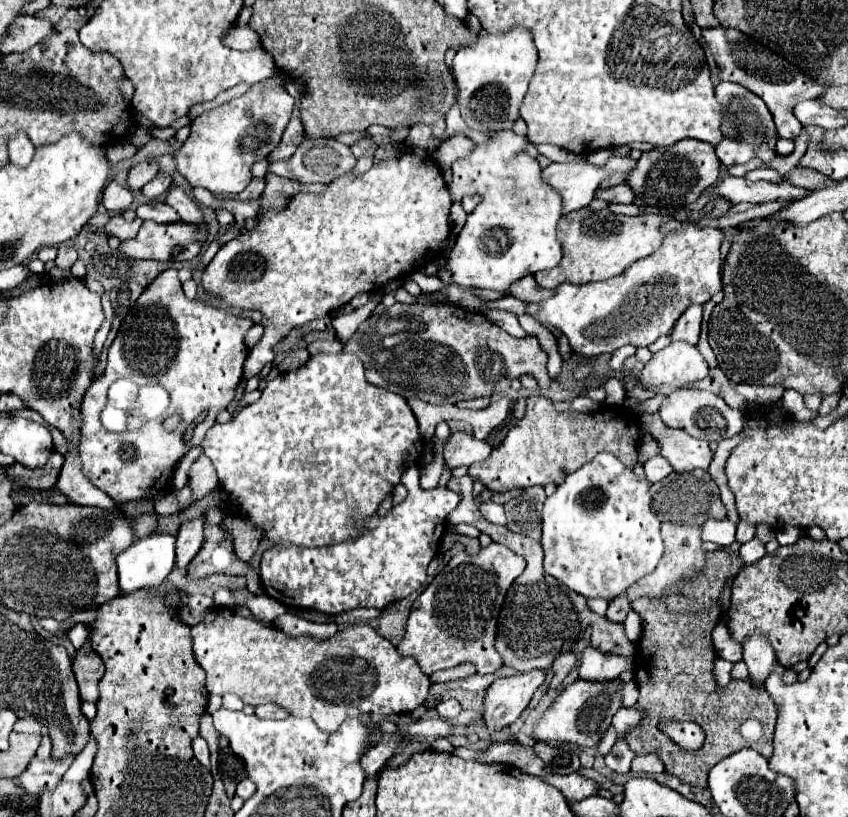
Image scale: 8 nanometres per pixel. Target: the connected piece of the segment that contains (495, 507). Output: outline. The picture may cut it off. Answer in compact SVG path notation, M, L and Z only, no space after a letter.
M481 502L479 504L479 512L493 524L499 524L499 526L505 526L505 512L503 512L503 506L501 504L495 504L495 502Z

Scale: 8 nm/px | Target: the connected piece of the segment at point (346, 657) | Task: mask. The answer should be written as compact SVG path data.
M217 606L201 624L191 628L191 638L193 656L207 674L209 694L237 694L245 704L251 706L273 702L293 716L313 718L323 732L335 732L343 720L361 714L407 714L425 702L431 686L429 676L419 672L419 666L411 656L401 656L387 638L363 624L339 630L333 638L319 642L307 636L289 638L277 628L263 626L251 618L237 616L229 608Z

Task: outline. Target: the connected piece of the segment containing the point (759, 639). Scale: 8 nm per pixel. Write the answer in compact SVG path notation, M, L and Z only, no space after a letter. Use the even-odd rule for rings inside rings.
M761 634L751 636L743 644L743 662L749 668L749 682L753 682L753 686L765 686L769 672L773 672L773 668L777 666L775 652Z

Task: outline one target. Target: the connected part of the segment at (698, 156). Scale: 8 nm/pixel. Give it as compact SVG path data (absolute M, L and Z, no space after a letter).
M685 138L669 148L655 148L651 152L643 152L637 166L629 172L629 180L625 182L635 192L635 206L647 212L679 210L695 202L705 188L715 184L719 176L719 166L721 162L711 144Z

